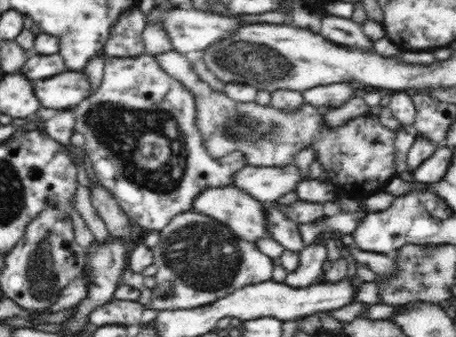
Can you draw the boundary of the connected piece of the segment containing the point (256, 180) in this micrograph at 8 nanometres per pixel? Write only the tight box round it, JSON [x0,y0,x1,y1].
[234,164,303,204]

